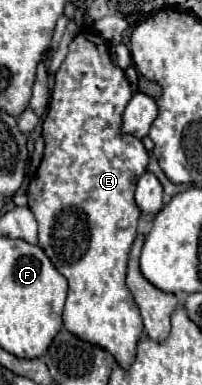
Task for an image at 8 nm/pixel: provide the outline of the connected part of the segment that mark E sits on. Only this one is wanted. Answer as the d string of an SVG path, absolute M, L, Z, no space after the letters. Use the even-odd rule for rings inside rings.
M78 33L68 45L68 55L56 73L48 113L42 121L46 149L36 177L28 187L28 207L38 221L38 245L66 277L70 287L62 313L64 327L76 337L108 349L122 367L132 363L136 341L142 335L142 317L126 287L126 263L140 219L134 187L148 165L148 151L142 141L122 131L122 113L128 99L132 99L130 83L124 71L112 61L108 43L96 33Z

